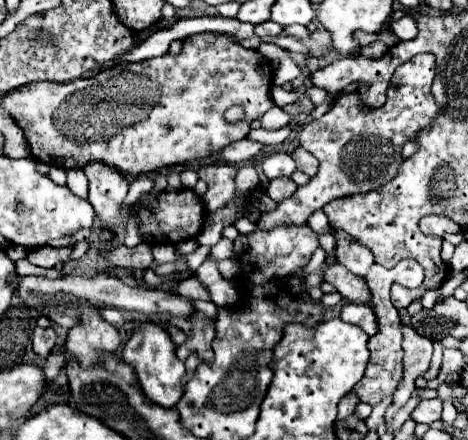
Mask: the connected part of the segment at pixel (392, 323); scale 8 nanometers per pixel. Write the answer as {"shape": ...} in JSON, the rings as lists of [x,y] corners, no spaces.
{"shape":[[[404,259],[392,269],[384,269],[384,267],[374,263],[368,271],[368,277],[366,277],[370,293],[372,293],[372,311],[374,311],[376,321],[378,321],[378,333],[368,339],[370,361],[368,361],[364,377],[360,379],[360,383],[356,383],[352,393],[356,393],[358,399],[362,403],[368,403],[368,405],[378,405],[384,397],[392,395],[398,389],[400,381],[402,381],[402,357],[404,357],[404,351],[402,351],[402,339],[404,339],[402,337],[402,323],[400,323],[396,307],[390,305],[390,285],[396,283],[397,280],[405,282],[407,288],[417,288],[424,280],[424,270],[416,260]]]}

